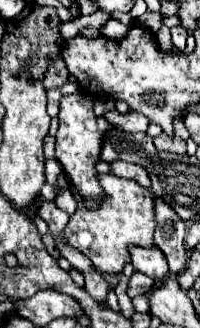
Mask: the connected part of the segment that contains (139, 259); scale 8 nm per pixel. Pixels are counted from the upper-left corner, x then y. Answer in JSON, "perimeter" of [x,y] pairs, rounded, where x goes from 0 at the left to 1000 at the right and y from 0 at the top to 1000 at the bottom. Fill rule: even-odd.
{"perimeter":[[[645,753],[645,777],[655,777],[655,808],[675,814],[675,826],[805,857],[835,845],[845,814],[835,814],[835,790],[815,790],[815,771],[795,765],[795,753]]]}

